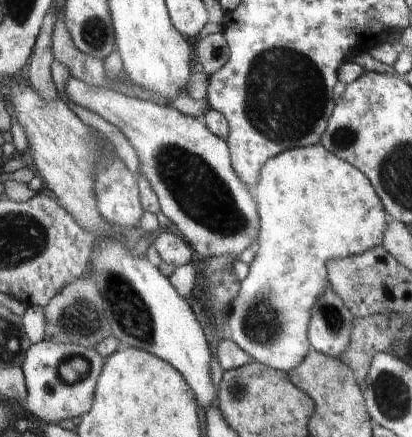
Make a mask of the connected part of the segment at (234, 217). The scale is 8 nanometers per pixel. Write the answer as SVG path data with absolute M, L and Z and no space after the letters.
M73 77L66 93L75 104L96 112L124 134L139 158L138 171L146 175L159 200L160 210L203 260L223 254L239 256L249 246L256 248L261 227L258 205L233 170L226 139L212 133L202 119L116 89L89 86Z

